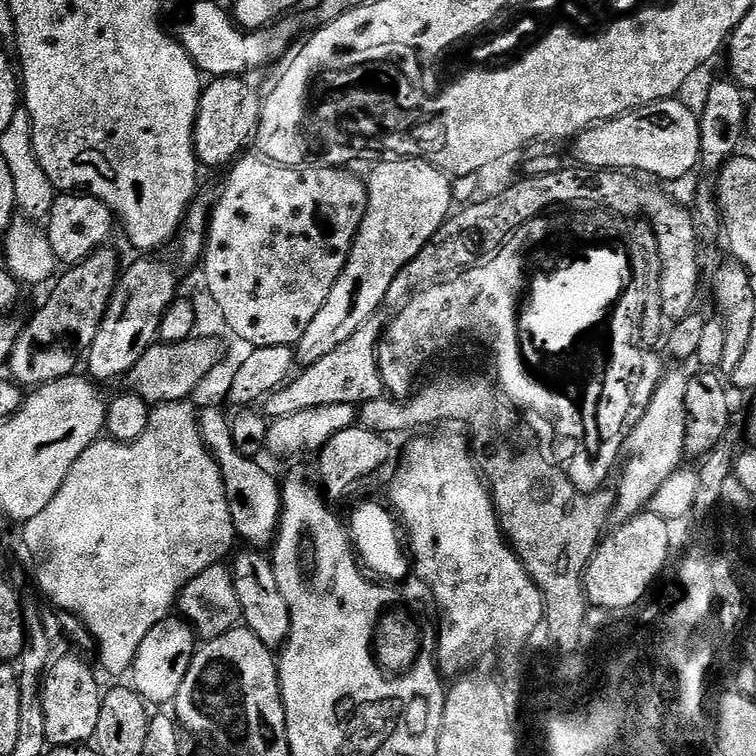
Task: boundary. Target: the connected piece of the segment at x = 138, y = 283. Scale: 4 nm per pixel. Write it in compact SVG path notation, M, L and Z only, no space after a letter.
M136 258L132 265L125 267L120 273L120 279L116 282L116 289L112 295L112 301L108 304L106 314L98 326L98 334L94 334L94 342L86 353L86 364L88 360L87 375L93 381L116 380L127 377L133 366L150 350L152 344L157 343L162 326L162 314L171 306L172 301L177 299L176 272L164 260L152 260L156 258Z

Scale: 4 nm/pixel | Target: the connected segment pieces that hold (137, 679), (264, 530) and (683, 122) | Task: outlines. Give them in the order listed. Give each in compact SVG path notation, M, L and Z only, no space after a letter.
M169 618L158 622L158 626L154 626L154 630L150 630L146 638L142 638L142 646L138 646L138 654L134 658L130 673L131 687L149 705L171 705L178 690L182 690L186 670L190 670L190 662L196 657L197 647L198 637L187 620Z
M201 407L198 412L198 423L200 425L200 437L202 442L207 446L208 452L218 462L222 482L226 490L226 502L230 506L230 518L234 522L234 530L241 541L245 540L245 545L251 546L256 550L264 550L275 541L276 529L280 523L280 510L282 507L282 484L278 479L275 480L266 469L259 463L259 459L251 456L238 454L234 446L232 437L232 422L229 413L223 412L223 407Z
M680 98L656 100L645 108L637 108L636 111L616 116L613 120L603 120L601 124L594 124L585 132L579 132L571 141L570 147L572 156L576 159L573 161L585 168L614 168L632 174L643 174L645 177L657 176L660 180L680 180L687 172L697 171L700 164L700 122L697 113L692 113Z

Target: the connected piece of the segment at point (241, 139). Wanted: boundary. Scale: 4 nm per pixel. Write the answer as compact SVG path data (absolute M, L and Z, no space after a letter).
M217 76L211 81L212 84L200 93L200 105L196 115L196 129L194 130L194 146L196 147L196 158L201 165L208 168L227 169L245 151L244 148L253 143L256 128L260 125L260 105L262 103L261 93L256 93L252 84L247 84L247 79L239 76Z

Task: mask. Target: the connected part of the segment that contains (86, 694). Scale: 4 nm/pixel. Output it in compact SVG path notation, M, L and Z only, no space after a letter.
M80 656L53 659L43 677L40 694L42 710L46 710L46 738L49 745L80 746L95 737L102 687L96 681L97 669L93 668Z

